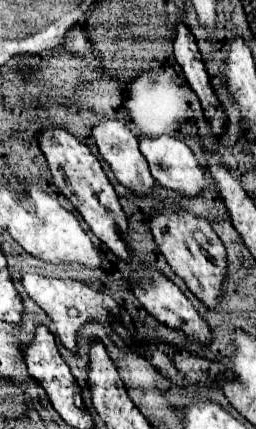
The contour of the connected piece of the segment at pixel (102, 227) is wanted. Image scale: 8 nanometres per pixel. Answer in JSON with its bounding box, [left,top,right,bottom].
[39,128,129,260]

